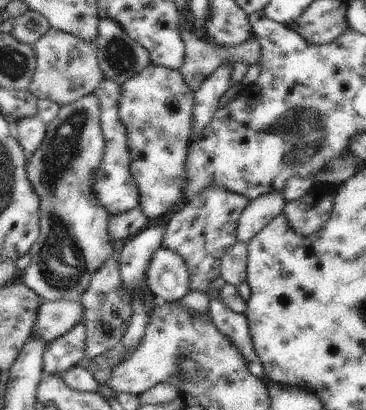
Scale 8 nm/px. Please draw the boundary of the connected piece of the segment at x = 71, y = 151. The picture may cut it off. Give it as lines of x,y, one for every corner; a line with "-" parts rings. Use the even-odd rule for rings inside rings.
90,93
64,105
58,111
56,118
47,124
40,148
36,149
26,163
28,180
39,196
41,221
39,237
28,252
31,263
24,271
22,280
43,302
60,299
79,301
96,271
100,271
101,266
114,254
107,229
110,215
105,207
97,203
91,187
95,170
104,154
104,145
100,99

